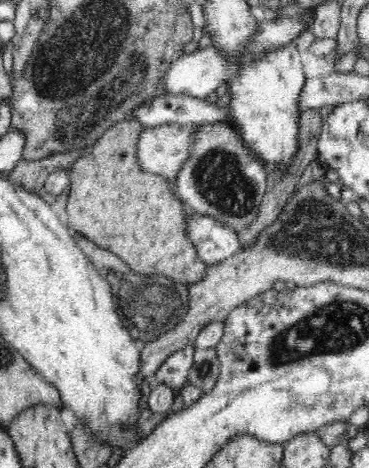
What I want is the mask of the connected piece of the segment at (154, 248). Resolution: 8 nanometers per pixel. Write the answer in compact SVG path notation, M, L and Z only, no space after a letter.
M127 119L122 122L113 124L97 141L94 143L94 146L89 149L89 151L80 158L77 158L73 165L69 167L69 201L67 203L67 214L69 215L68 227L69 230L74 233L79 233L82 237L93 241L99 248L105 248L109 252L113 252L114 255L117 253L117 256L126 264L129 265L129 268L135 274L141 274L149 279L149 275L153 277L169 277L173 279L173 282L181 282L181 284L194 284L197 283L201 278L205 276L206 268L208 265L205 264L205 261L202 261L198 257L197 248L193 247L192 239L188 237L188 227L186 226L185 213L183 209L185 208L182 205L182 201L175 191L171 190L171 184L165 176L145 172L141 170L141 166L137 164L137 141L139 141L139 135L145 127L141 126L139 120Z

